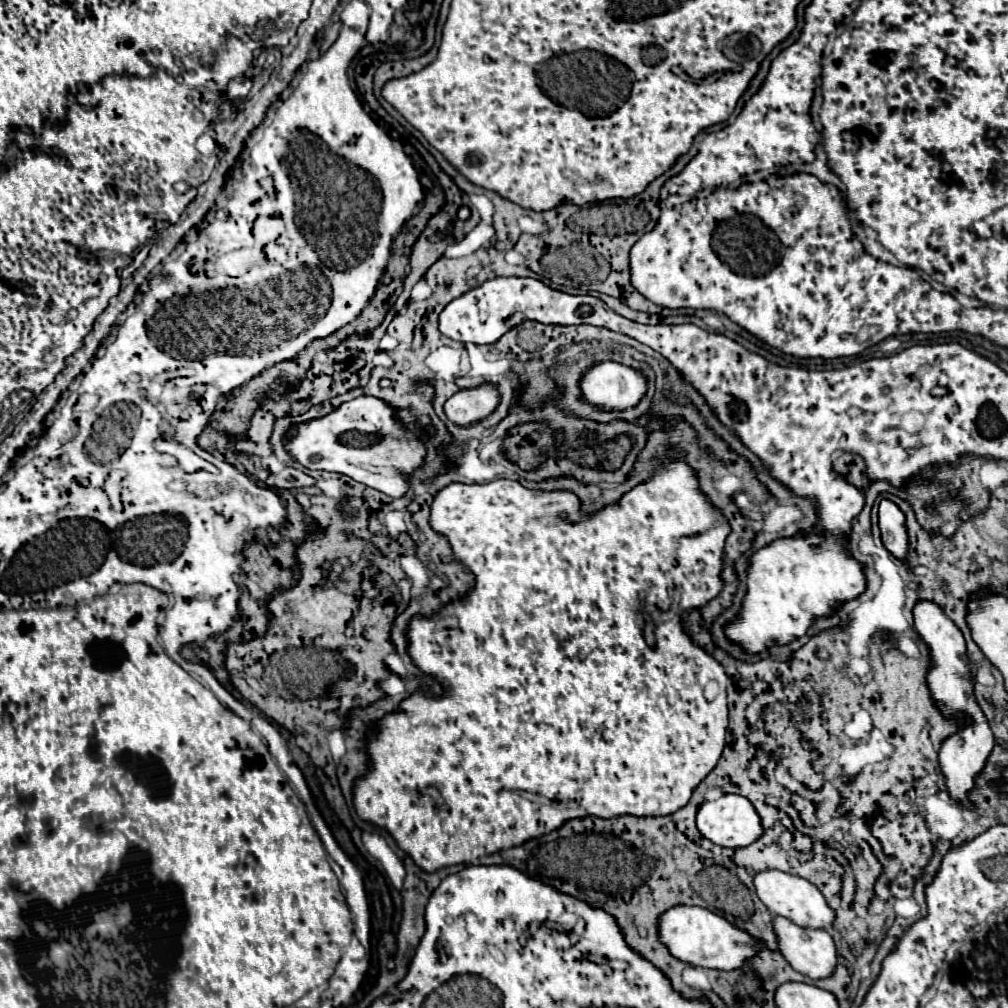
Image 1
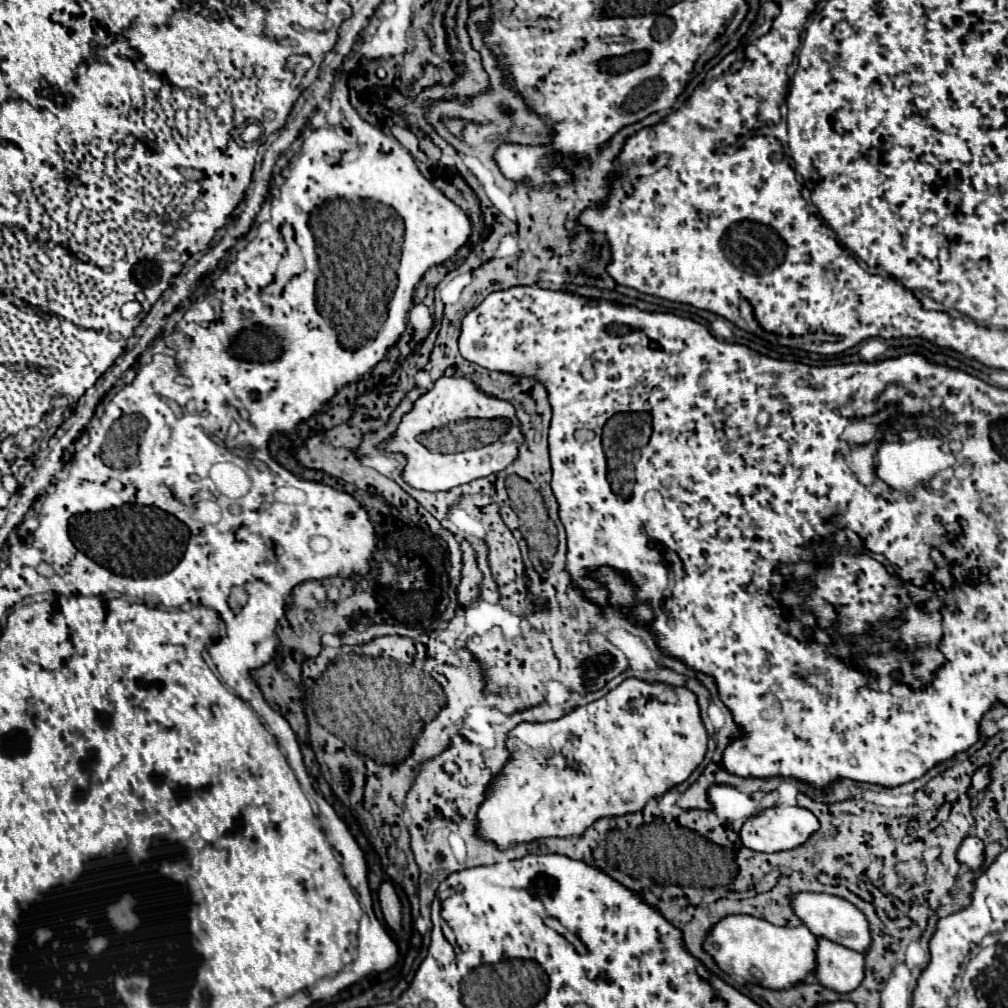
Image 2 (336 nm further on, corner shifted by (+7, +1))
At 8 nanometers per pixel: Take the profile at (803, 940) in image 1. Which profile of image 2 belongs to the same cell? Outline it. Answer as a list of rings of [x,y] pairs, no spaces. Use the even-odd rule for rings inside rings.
[[[817,938],[815,980],[835,992],[851,992],[863,980],[863,954],[827,938]]]

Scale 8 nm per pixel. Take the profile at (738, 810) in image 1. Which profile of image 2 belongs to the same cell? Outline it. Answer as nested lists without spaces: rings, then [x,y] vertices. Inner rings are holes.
[[[787,806],[787,808],[765,808],[759,814],[751,816],[739,832],[741,844],[755,850],[755,852],[779,852],[779,850],[791,850],[799,844],[803,844],[813,832],[819,830],[819,820],[805,808],[799,806]]]

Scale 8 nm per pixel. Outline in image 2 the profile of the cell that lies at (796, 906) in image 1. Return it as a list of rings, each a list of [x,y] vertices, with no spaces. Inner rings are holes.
[[[797,892],[789,896],[791,900],[791,908],[795,912],[795,916],[819,938],[827,938],[831,942],[843,944],[851,950],[857,952],[865,952],[871,944],[871,936],[869,936],[869,924],[867,918],[863,916],[861,910],[857,910],[851,902],[839,898],[839,896],[831,896],[831,894],[819,894],[819,892]]]

